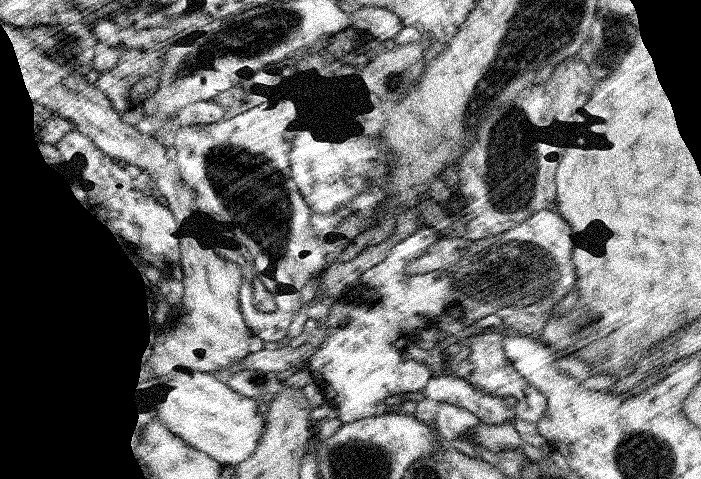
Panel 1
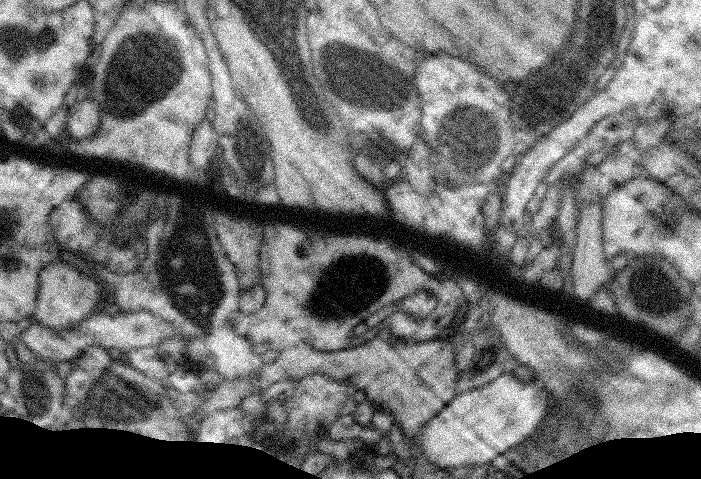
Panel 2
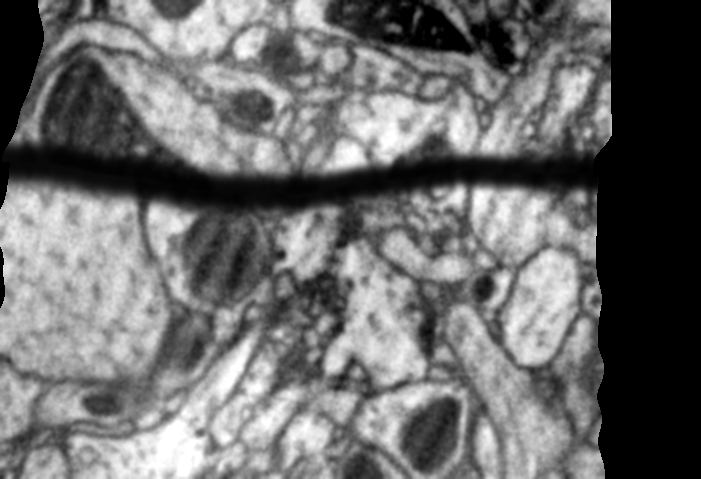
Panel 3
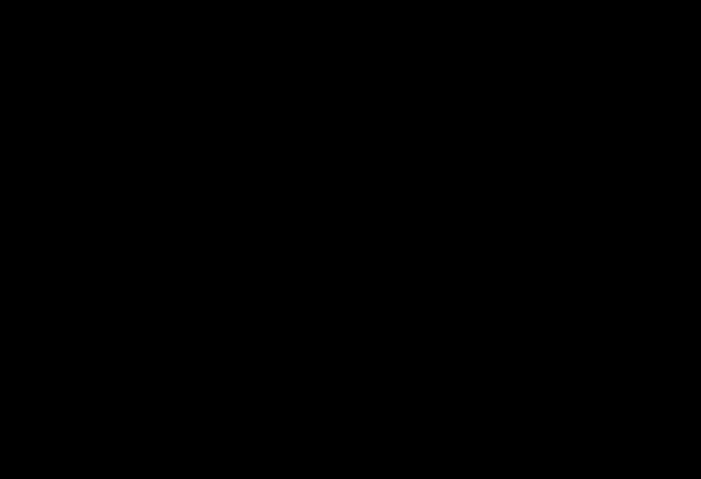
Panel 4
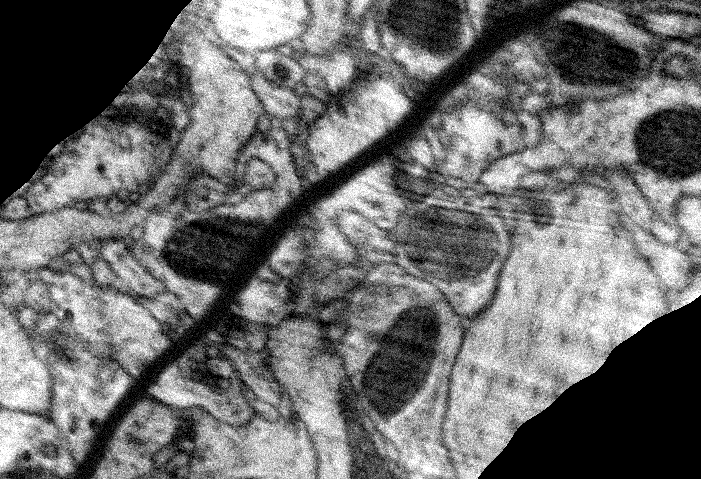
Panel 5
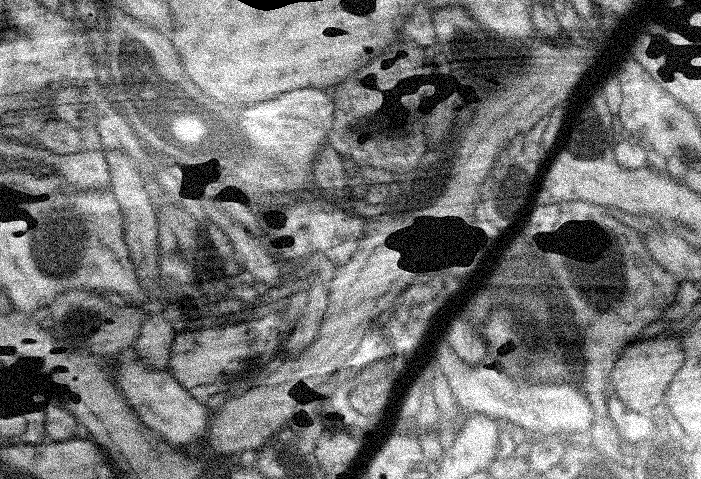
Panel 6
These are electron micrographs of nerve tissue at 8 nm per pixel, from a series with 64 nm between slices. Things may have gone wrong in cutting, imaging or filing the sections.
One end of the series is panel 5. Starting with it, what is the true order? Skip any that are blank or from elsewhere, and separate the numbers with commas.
5, 1, 3, 2, 6

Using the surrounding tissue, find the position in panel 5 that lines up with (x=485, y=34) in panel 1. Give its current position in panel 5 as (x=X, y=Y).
(x=331, y=456)

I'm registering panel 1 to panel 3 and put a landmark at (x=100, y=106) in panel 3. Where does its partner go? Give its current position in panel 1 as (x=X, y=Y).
(x=529, y=13)

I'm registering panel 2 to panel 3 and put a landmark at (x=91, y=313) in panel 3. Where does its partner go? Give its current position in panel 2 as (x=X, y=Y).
(x=525, y=5)

